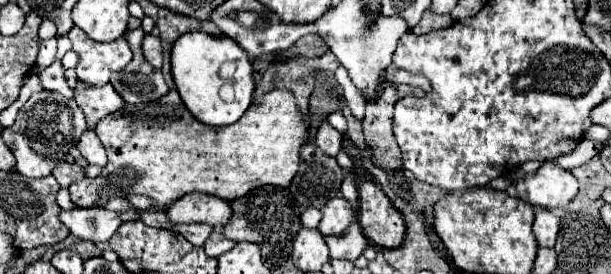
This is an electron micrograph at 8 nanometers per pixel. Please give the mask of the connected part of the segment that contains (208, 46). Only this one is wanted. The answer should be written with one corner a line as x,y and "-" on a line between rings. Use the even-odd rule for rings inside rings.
201,30
183,34
171,50
171,74
177,86
181,100
185,102
187,110
207,126
227,126
237,122
243,112
251,104
251,94
255,88
253,82
253,68
249,64
249,56
241,46
237,46
229,36
217,38
205,34
-
231,64
235,64
235,76
231,76
-
229,82
235,88
235,100
223,102
219,98
219,88

